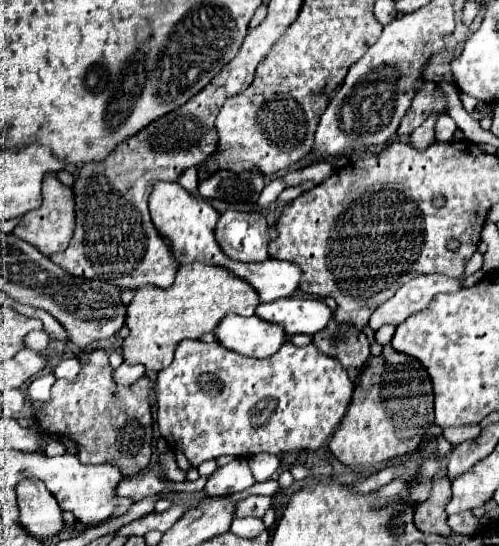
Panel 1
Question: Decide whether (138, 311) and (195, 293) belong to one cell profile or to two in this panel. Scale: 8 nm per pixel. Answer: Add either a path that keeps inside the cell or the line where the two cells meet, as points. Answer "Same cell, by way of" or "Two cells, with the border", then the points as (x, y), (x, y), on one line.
Same cell, by way of (182, 293)

